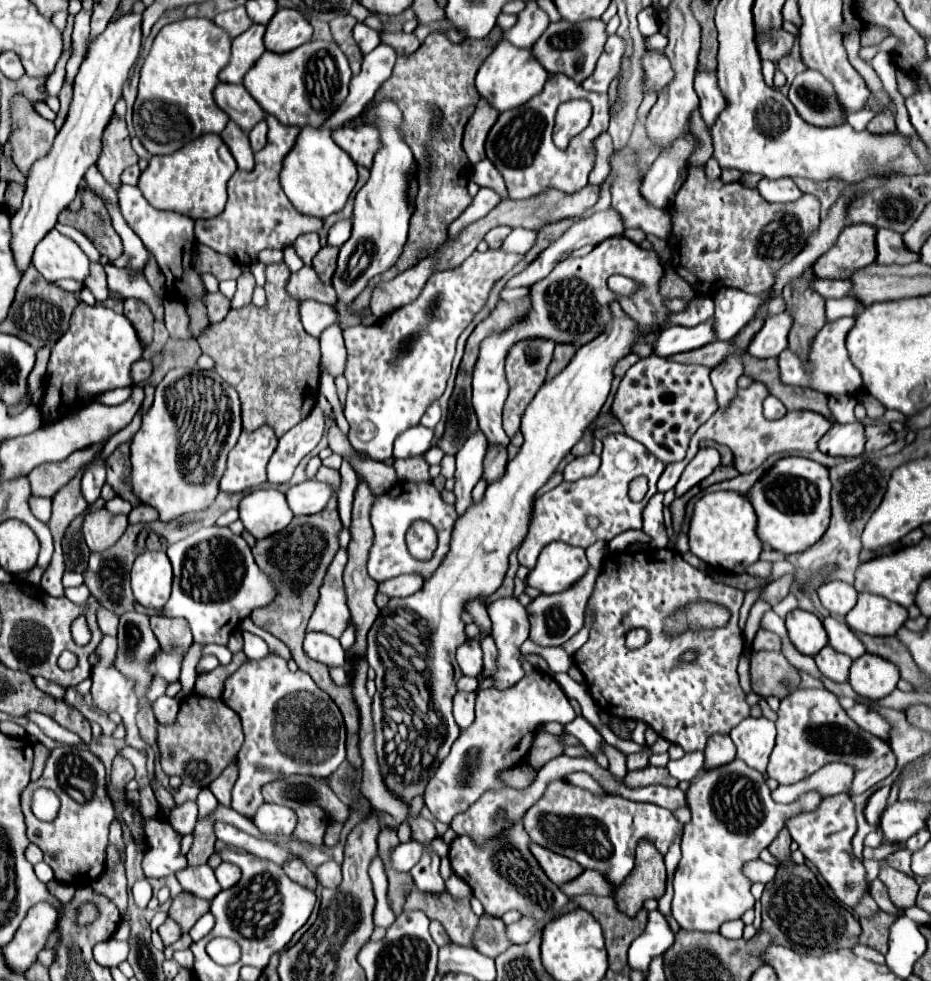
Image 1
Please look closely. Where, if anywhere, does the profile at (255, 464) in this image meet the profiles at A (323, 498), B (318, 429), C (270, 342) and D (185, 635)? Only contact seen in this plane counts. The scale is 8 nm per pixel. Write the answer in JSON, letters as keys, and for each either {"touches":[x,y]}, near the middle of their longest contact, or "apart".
{"A":"apart","B":{"touches":[269,460]},"C":{"touches":[262,425]},"D":"apart"}

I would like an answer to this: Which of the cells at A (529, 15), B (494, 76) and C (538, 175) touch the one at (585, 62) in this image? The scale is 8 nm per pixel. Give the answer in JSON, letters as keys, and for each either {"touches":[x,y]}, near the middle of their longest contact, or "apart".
{"A":{"touches":[540,35]},"B":{"touches":[539,62]},"C":{"touches":[567,77]}}

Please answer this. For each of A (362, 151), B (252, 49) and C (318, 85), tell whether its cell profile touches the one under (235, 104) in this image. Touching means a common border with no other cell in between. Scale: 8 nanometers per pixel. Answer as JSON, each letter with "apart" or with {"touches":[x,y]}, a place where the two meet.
{"A":"apart","B":{"touches":[231,83]},"C":{"touches":[254,98]}}

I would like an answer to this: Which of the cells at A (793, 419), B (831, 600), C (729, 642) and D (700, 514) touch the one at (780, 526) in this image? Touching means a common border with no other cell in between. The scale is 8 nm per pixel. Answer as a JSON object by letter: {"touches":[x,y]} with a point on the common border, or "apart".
{"A":{"touches":[796,453]},"B":"apart","C":"apart","D":{"touches":[756,520]}}

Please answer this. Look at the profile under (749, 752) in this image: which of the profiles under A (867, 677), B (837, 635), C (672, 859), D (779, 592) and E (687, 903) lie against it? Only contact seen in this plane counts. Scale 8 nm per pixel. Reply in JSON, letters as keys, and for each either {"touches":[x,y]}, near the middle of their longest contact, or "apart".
{"A":"apart","B":"apart","C":"apart","D":"apart","E":{"touches":[750,765]}}

